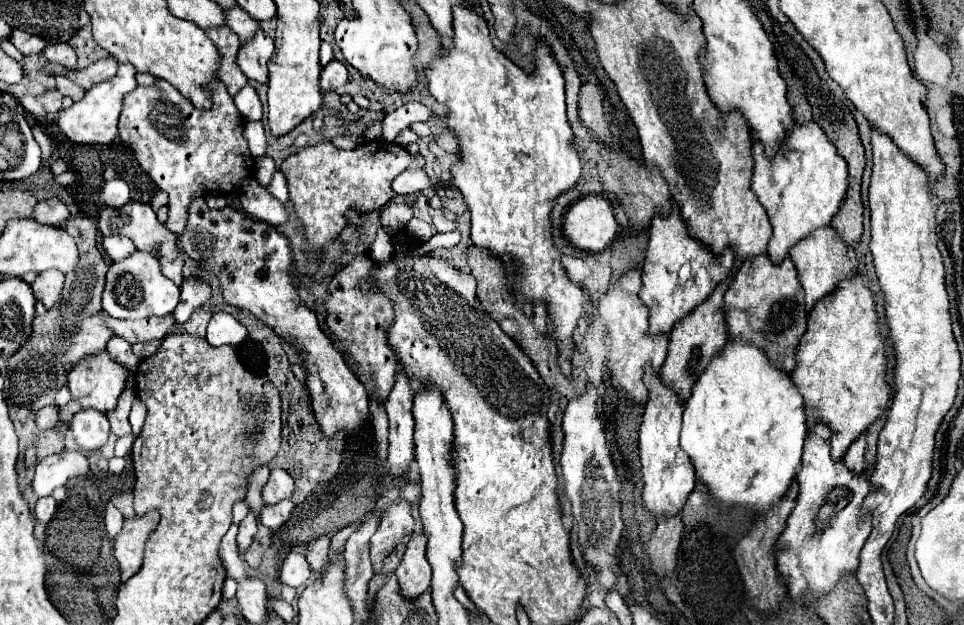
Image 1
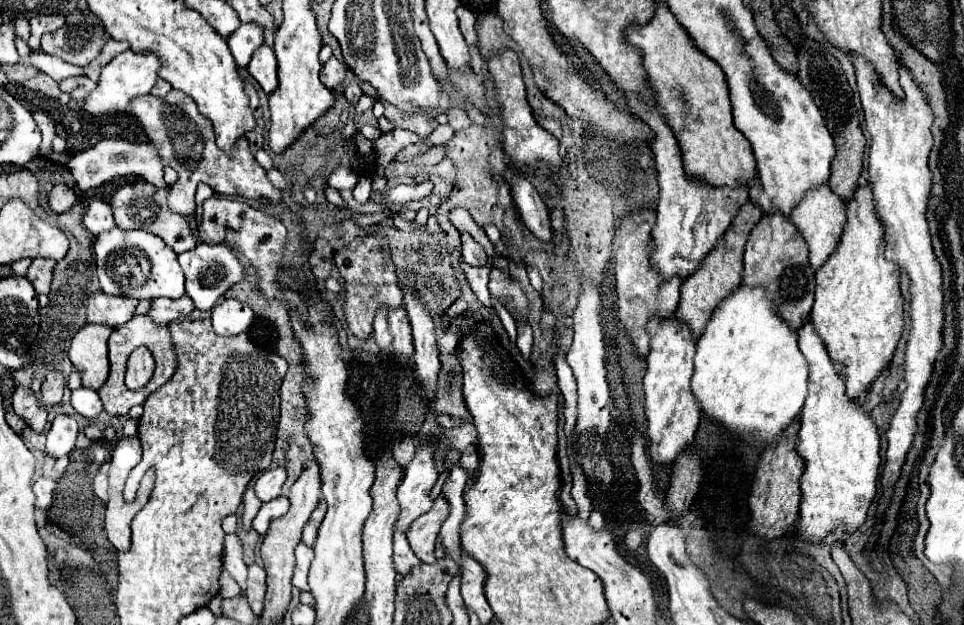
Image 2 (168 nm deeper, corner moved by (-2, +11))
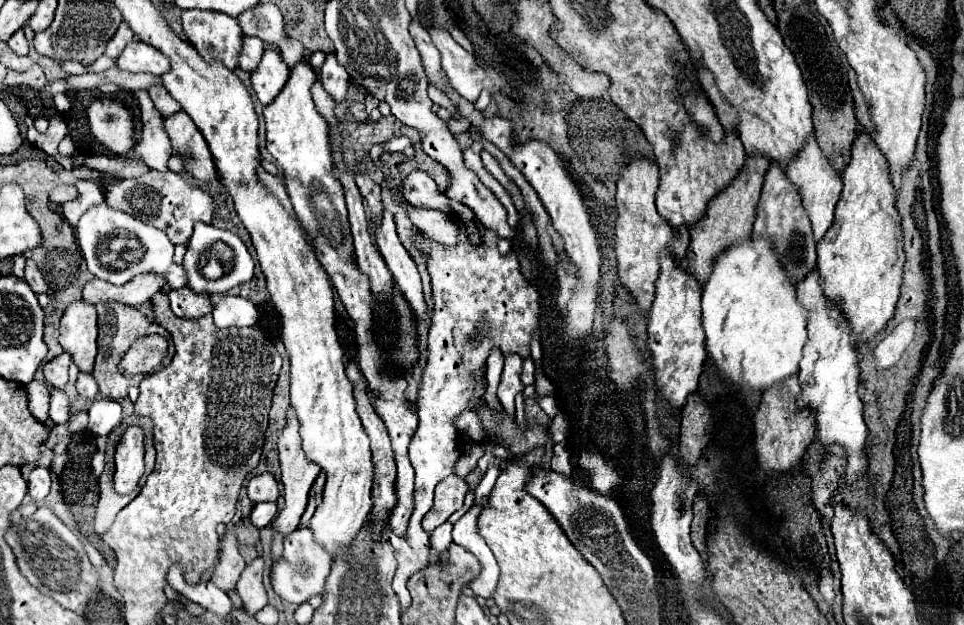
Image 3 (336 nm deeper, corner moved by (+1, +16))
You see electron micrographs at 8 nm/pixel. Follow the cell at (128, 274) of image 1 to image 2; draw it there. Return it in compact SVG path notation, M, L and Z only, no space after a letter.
M115 227L95 239L93 251L99 283L107 295L135 299L177 299L185 293L185 277L177 263L177 255L157 235L147 231L123 231Z

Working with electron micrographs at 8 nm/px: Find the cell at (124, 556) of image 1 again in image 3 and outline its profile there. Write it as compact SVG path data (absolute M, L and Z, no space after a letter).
M132 414L132 416L128 416L126 420L122 420L122 422L108 434L106 466L104 466L104 472L102 472L102 476L100 476L100 500L98 500L96 518L94 518L94 530L96 530L96 534L100 534L100 536L112 526L116 514L132 500L132 496L138 494L138 488L136 488L136 490L130 492L128 496L120 496L120 494L116 494L114 484L112 484L112 476L114 476L114 450L116 450L118 440L122 438L124 430L126 430L128 426L132 426L132 424L140 424L140 426L144 428L144 436L146 436L148 466L146 466L146 474L144 474L144 476L148 476L148 474L152 472L152 468L154 468L154 458L156 458L156 452L154 452L154 446L152 446L152 428L154 428L154 424L152 424L152 420L146 418L146 416L136 416L136 414Z

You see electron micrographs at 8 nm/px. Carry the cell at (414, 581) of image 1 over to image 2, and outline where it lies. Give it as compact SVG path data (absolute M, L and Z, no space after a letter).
M437 497L433 501L433 507L423 513L423 517L417 517L411 523L411 529L407 531L407 539L411 543L413 553L417 555L417 559L421 563L435 563L435 539L439 533L439 527L443 523L443 519L447 517L449 507L447 501L443 497Z

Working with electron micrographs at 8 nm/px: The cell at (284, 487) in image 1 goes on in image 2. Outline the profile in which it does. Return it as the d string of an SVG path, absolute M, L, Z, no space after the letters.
M275 467L267 469L255 483L255 493L261 501L271 501L281 495L283 483L287 479L287 469L285 467Z

